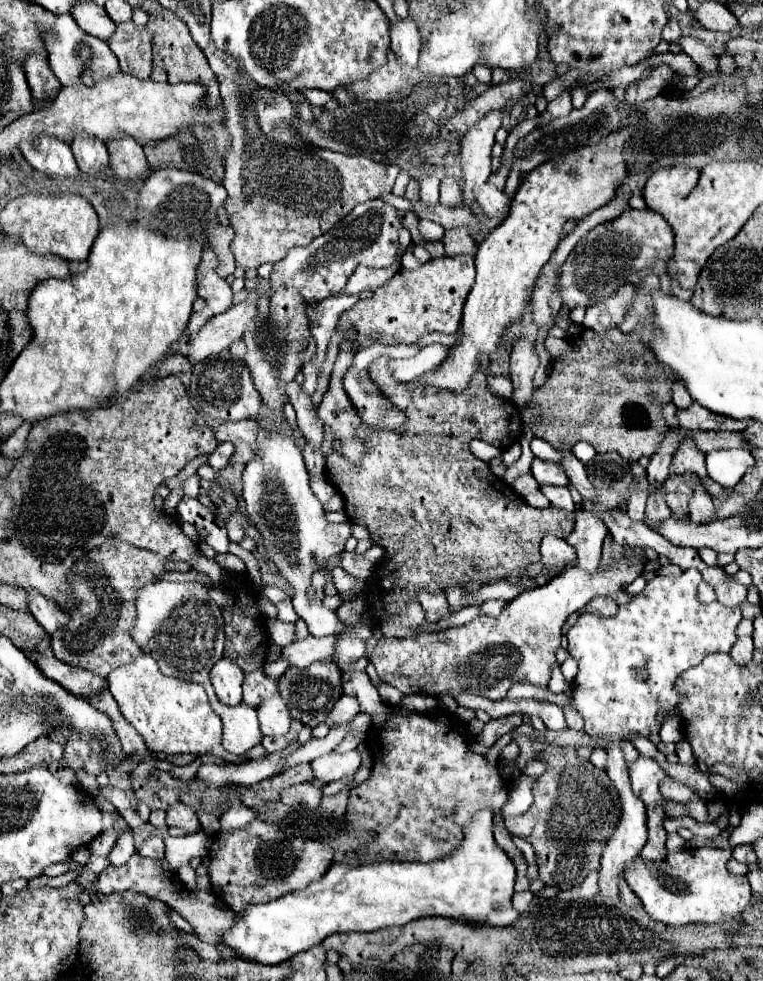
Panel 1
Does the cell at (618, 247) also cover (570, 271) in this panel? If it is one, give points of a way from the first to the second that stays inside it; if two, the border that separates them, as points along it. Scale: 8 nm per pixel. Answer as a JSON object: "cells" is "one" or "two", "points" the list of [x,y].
{"cells":"one","points":[[593,255]]}

